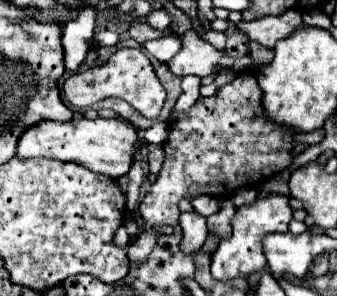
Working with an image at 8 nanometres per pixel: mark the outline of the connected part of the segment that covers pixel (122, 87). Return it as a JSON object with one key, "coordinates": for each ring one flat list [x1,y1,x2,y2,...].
{"coordinates":[[119,49,109,57,107,63,67,77,63,85,63,95,73,107,79,109,87,109,107,97,119,97,143,116,155,119,164,104,166,91,155,77,151,63,141,49]]}

